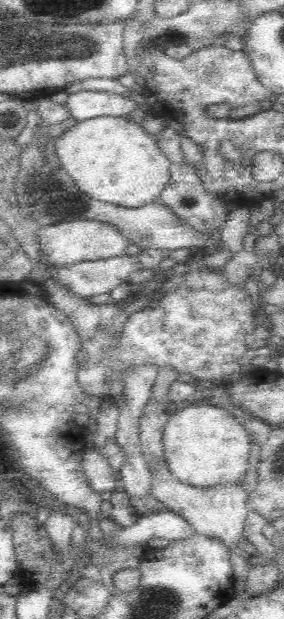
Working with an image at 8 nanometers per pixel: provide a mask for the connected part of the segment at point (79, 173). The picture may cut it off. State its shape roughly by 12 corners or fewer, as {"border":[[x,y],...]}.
{"border":[[99,116],[52,146],[80,192],[138,208],[171,162],[129,117]]}

